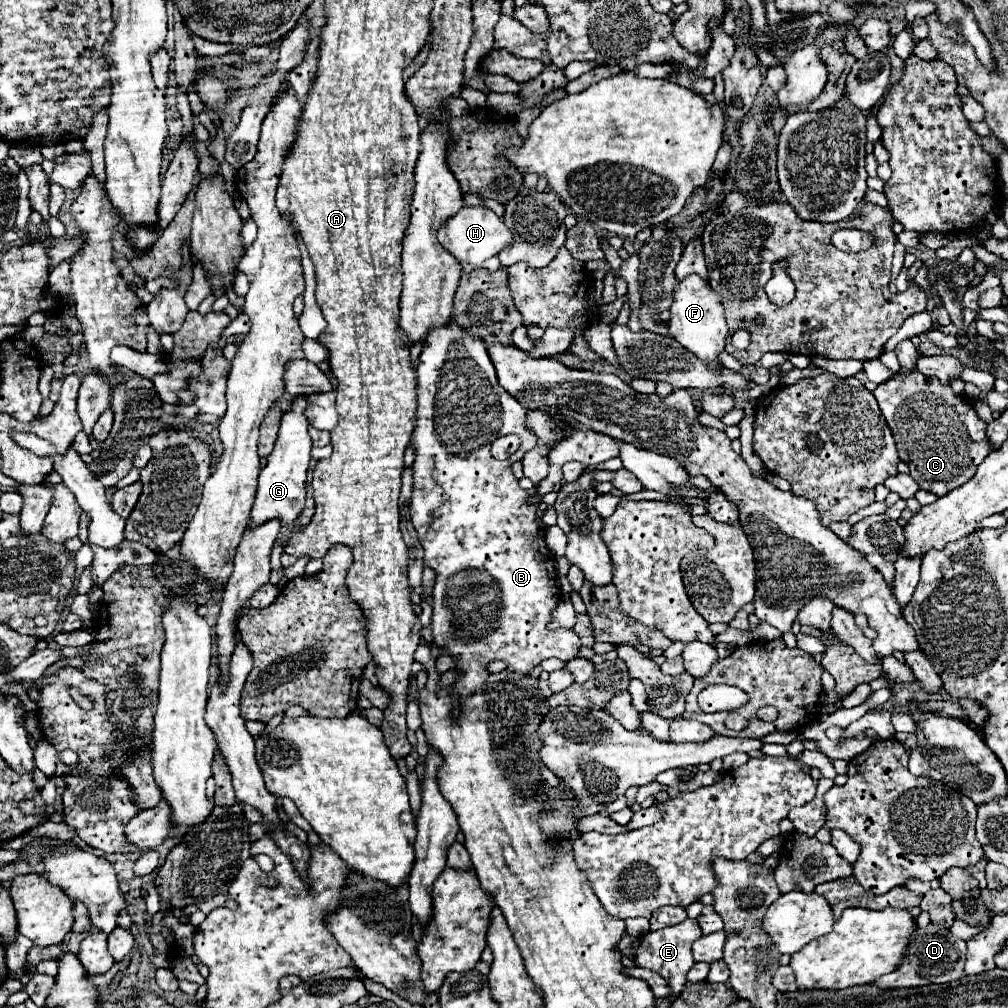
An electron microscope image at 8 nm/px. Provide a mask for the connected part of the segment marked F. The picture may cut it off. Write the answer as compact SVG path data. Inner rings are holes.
M696 274L682 280L674 288L674 300L670 306L670 314L672 314L670 316L672 338L684 348L688 348L688 352L692 352L698 360L704 360L704 364L708 364L712 372L716 372L716 368L722 368L720 352L724 352L724 340L728 334L728 326L726 326L724 310L720 306L720 296L712 292L710 284Z

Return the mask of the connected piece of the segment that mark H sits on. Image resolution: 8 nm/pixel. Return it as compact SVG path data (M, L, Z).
M480 206L480 208L462 208L456 216L452 216L438 230L438 240L460 264L470 264L476 270L482 268L482 264L488 258L498 256L504 248L508 248L512 244L512 234L490 208Z

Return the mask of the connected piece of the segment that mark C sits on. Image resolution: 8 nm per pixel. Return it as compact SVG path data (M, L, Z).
M896 372L872 392L894 434L898 456L908 464L910 476L924 490L942 496L970 480L978 464L990 454L986 424L976 416L972 404L954 396L952 388L924 374Z

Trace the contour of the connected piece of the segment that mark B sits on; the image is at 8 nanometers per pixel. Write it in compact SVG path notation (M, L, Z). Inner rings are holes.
M450 322L448 326L444 328L432 328L432 332L428 334L426 342L424 342L424 350L420 354L420 360L418 360L418 378L416 378L416 426L414 426L414 432L412 432L412 438L410 438L410 448L414 448L414 464L412 464L412 478L414 478L414 484L412 484L412 498L410 498L410 516L412 516L412 524L418 532L418 540L424 548L424 564L426 566L432 566L434 572L436 572L436 586L434 586L434 600L432 600L432 608L434 608L434 614L432 614L432 638L434 638L434 646L440 648L440 652L448 652L456 666L454 670L460 672L460 678L452 684L450 688L450 694L452 694L452 716L458 718L458 712L460 712L460 704L464 698L476 694L480 690L480 686L488 680L490 672L488 672L488 664L494 662L494 660L500 660L500 662L506 662L506 670L510 672L520 672L520 674L530 674L542 660L546 658L560 658L560 660L570 660L578 654L578 648L580 648L580 638L574 630L566 630L566 628L558 628L558 630L548 630L548 622L552 618L552 612L554 608L558 606L558 600L560 600L560 588L556 584L556 560L554 556L550 554L550 550L546 548L546 542L544 542L544 534L546 534L546 526L544 522L540 520L540 516L536 514L536 506L530 506L526 504L528 496L534 496L536 492L534 490L522 490L518 486L518 480L514 478L512 474L512 460L514 456L524 456L530 448L534 448L538 444L536 436L532 436L532 432L528 432L528 426L526 426L526 408L520 406L520 402L512 396L508 396L508 392L504 392L504 388L500 388L498 380L496 380L496 372L494 372L494 364L484 348L484 344L480 340L476 340L474 336L466 334L458 324ZM506 434L516 434L520 438L520 448L516 450L514 456L510 456L508 460L496 460L492 454L490 454L490 446L492 446L492 440L500 438L500 436L506 436Z

